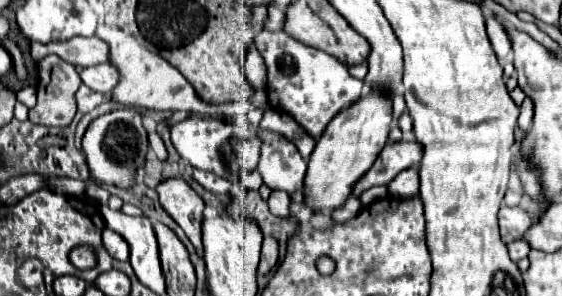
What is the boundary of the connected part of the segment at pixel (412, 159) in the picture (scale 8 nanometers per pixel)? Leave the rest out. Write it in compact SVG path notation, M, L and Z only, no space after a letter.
M389 142L373 162L373 166L353 184L353 196L359 196L363 190L379 184L391 182L401 170L417 166L421 150L417 142Z

